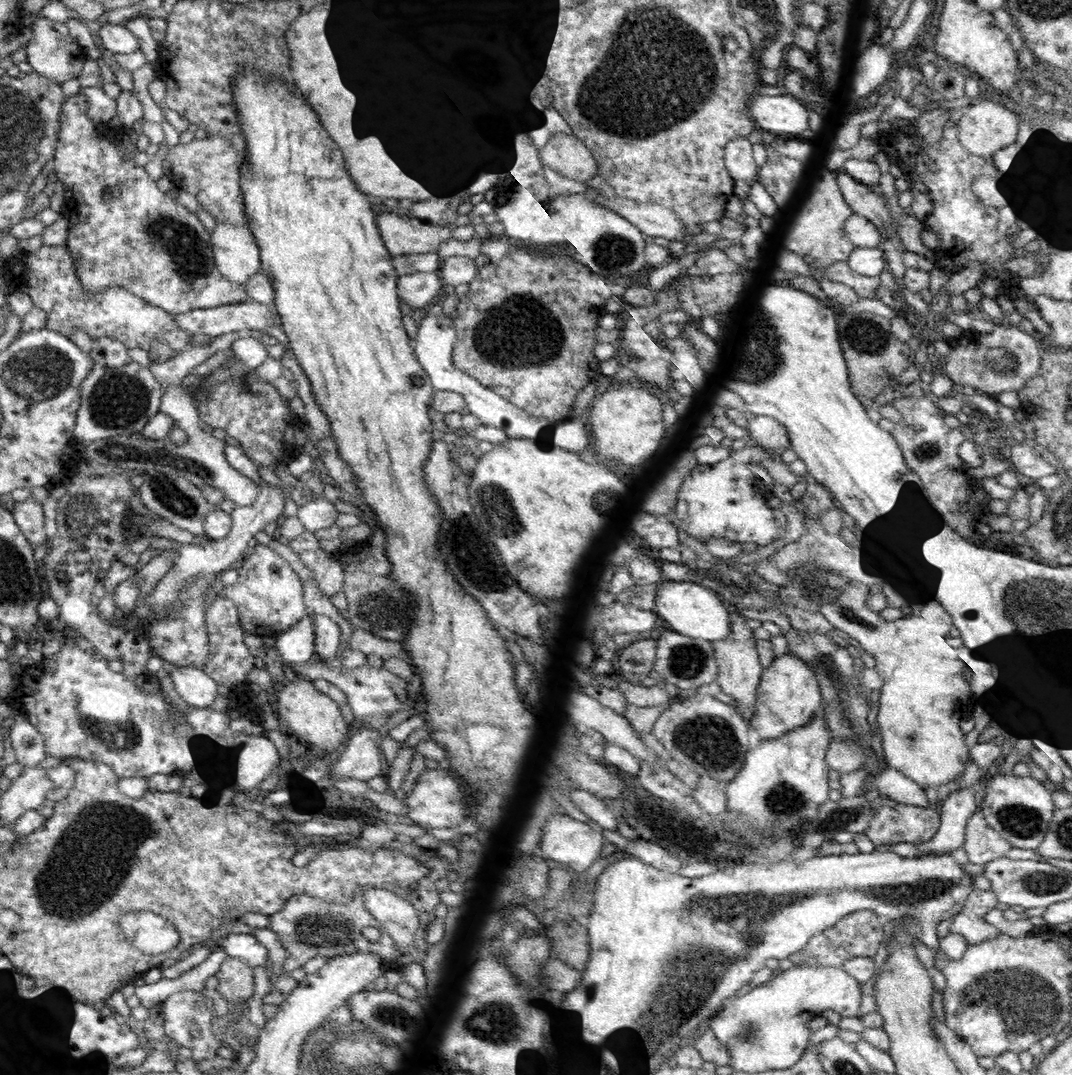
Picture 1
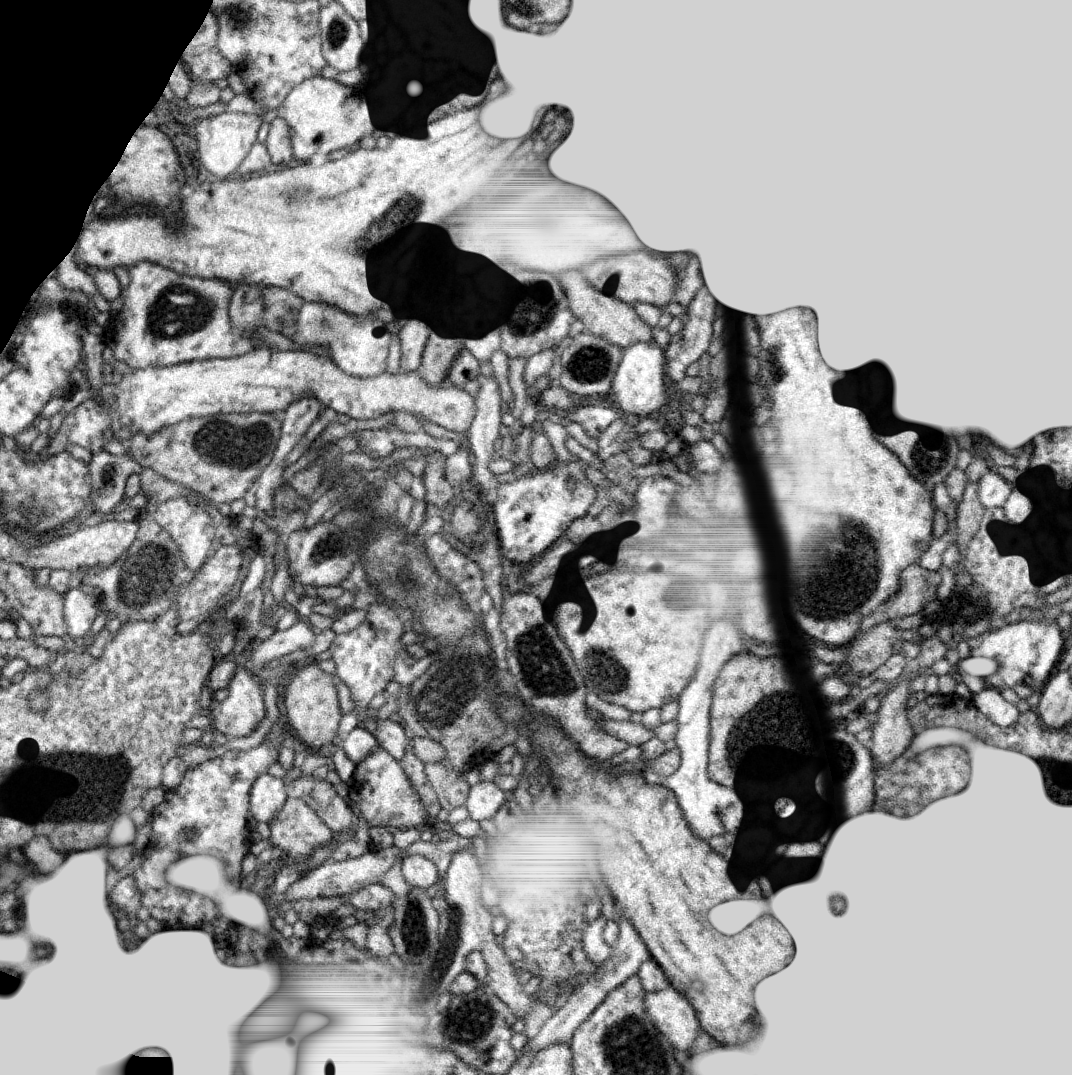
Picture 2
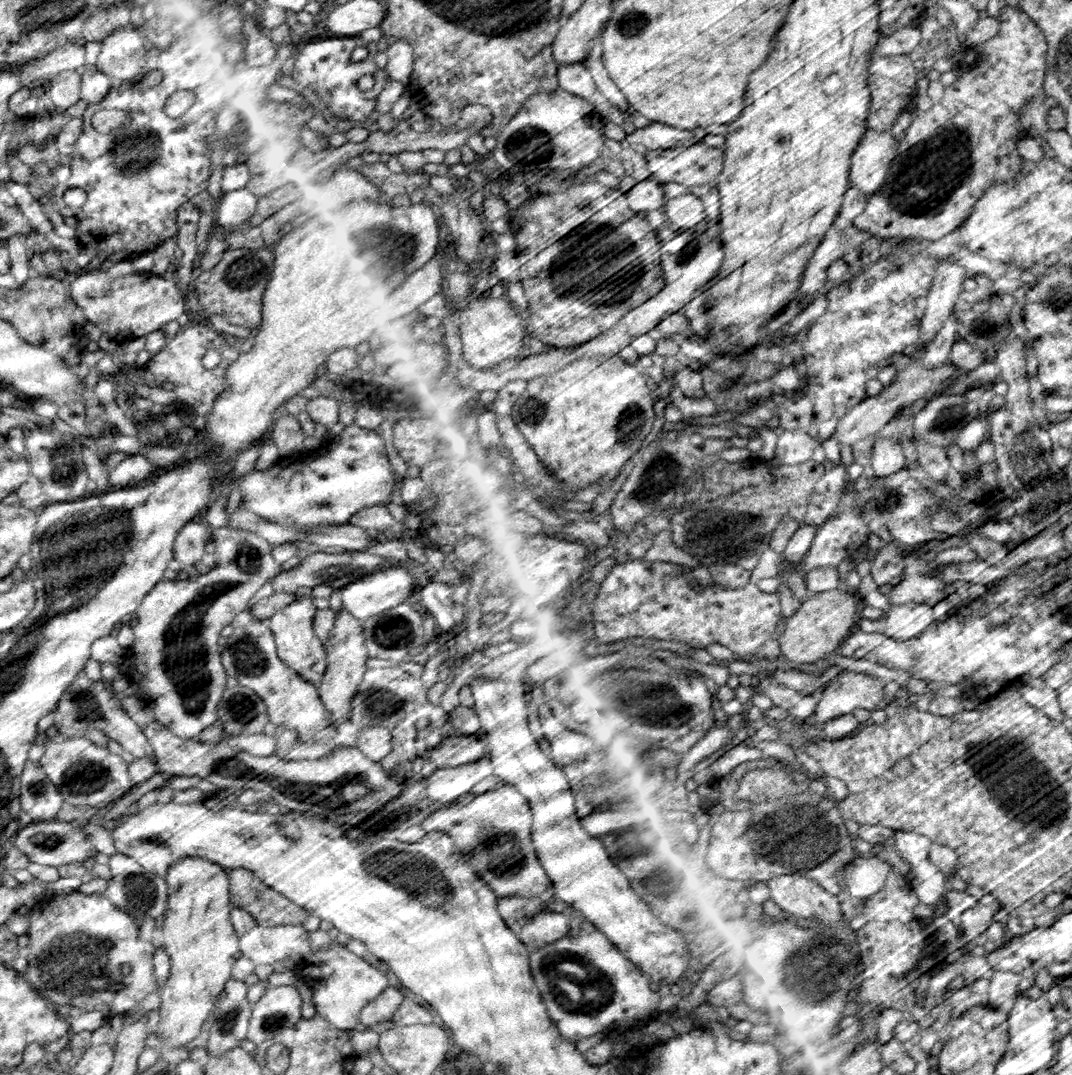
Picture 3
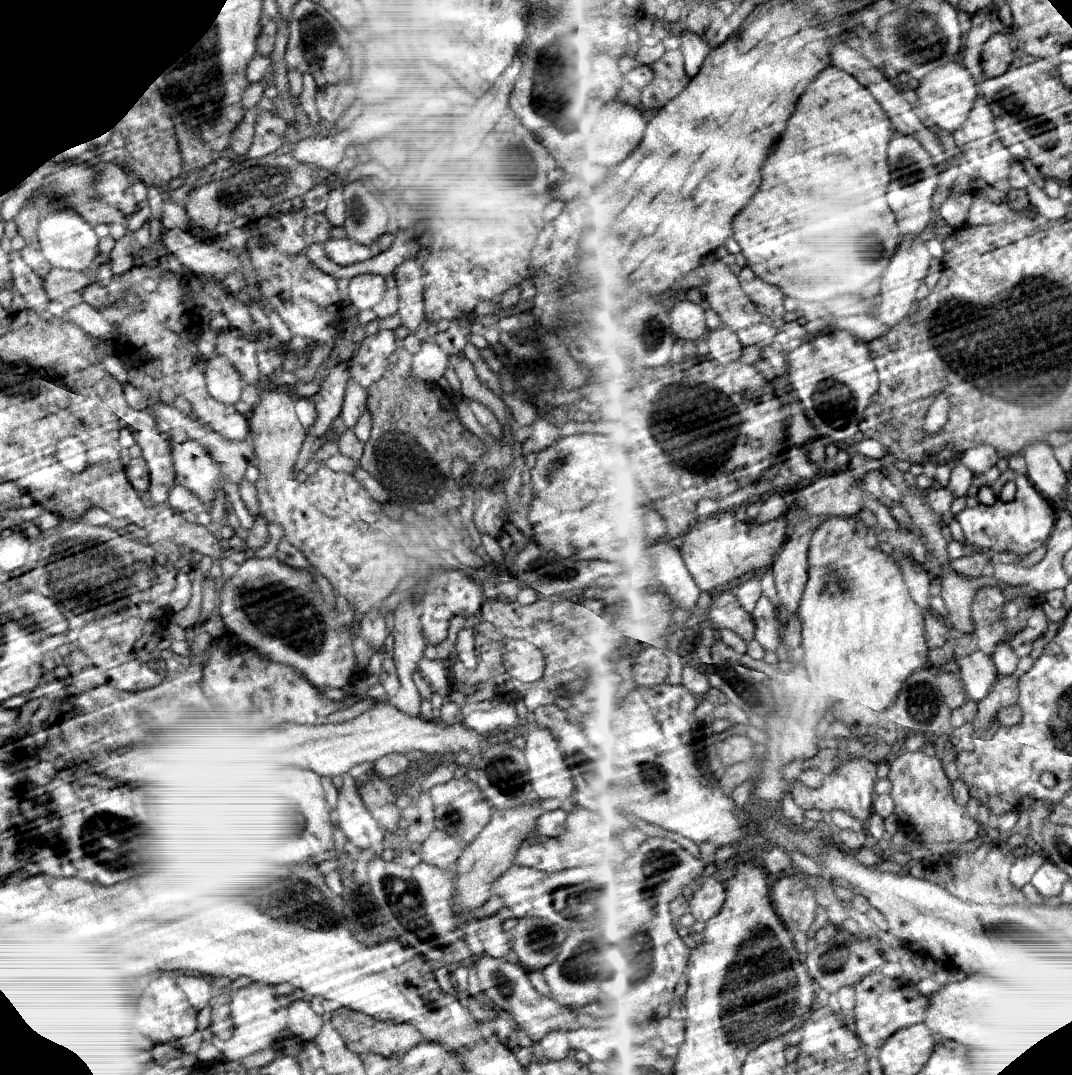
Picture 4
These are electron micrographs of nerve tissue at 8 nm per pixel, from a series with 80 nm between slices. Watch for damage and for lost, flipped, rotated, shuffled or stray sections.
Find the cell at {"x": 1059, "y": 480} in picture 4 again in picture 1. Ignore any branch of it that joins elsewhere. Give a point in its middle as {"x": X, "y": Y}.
{"x": 778, "y": 115}

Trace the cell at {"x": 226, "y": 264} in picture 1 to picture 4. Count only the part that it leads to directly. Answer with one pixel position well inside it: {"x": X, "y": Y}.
{"x": 615, "y": 134}

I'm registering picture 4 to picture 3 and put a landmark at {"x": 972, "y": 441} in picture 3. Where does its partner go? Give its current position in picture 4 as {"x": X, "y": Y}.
{"x": 327, "y": 211}

